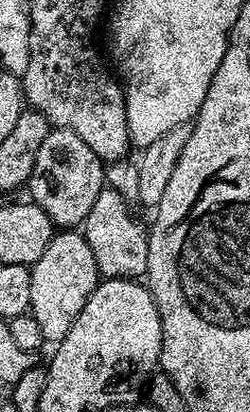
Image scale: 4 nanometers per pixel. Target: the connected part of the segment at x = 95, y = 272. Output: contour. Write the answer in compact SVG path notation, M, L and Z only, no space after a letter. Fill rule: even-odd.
M60 230L53 235L51 242L42 250L42 258L31 264L30 306L28 312L38 322L45 341L58 342L66 338L74 318L82 314L82 306L100 283L102 277L94 262L94 254L86 242L83 231Z

